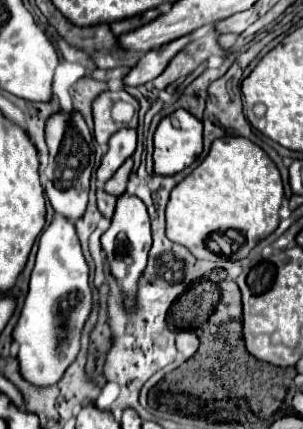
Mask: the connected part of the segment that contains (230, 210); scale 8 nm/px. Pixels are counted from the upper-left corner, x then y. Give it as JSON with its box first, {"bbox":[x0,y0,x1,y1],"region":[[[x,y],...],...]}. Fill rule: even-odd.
{"bbox":[165,135,281,259],"region":[[[231,135],[215,139],[209,155],[171,191],[165,209],[167,237],[185,245],[197,259],[243,259],[259,241],[277,229],[281,201],[281,175],[265,151],[245,137]],[[227,231],[237,233],[237,237],[227,237],[225,249],[213,253],[207,247],[207,237]]]}

